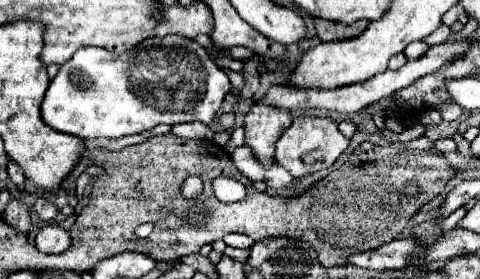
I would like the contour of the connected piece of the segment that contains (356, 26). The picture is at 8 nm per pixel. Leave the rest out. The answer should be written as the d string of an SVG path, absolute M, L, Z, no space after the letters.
M313 17L313 27L315 27L317 37L321 41L337 41L337 39L357 37L359 33L365 31L367 25L369 25L367 19L345 25L345 23L335 23L335 21L327 21L327 19L321 19L321 17Z

